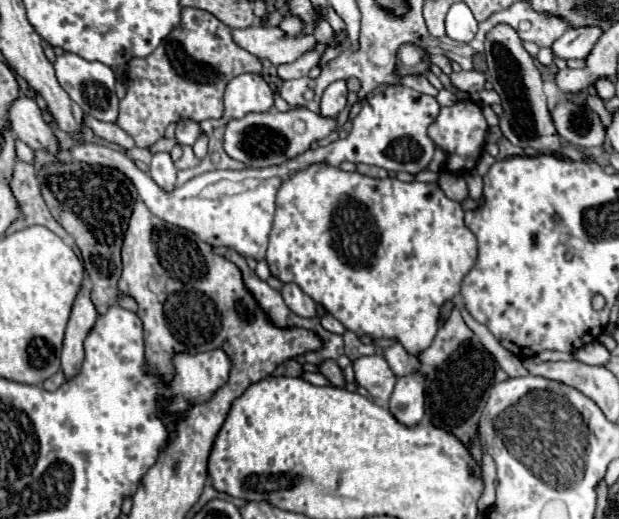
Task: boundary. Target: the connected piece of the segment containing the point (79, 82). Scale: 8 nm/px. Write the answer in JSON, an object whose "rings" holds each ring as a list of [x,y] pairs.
{"rings":[[[65,52],[65,54],[57,56],[53,66],[55,66],[57,80],[59,80],[61,88],[71,96],[73,102],[77,102],[85,110],[85,114],[89,114],[97,120],[105,120],[105,122],[115,122],[117,120],[119,98],[115,94],[115,74],[109,66],[105,66],[101,62],[83,60],[81,56],[71,54],[71,52]]]}

